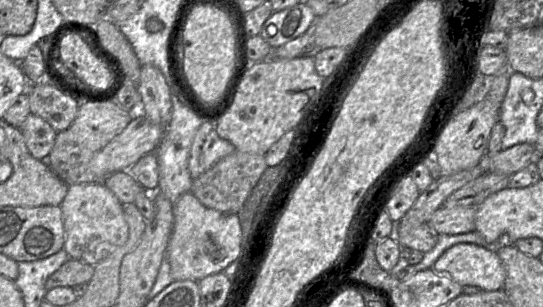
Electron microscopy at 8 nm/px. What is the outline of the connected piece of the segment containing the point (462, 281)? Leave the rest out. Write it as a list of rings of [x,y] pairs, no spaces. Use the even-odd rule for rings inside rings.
[[[470,243],[448,248],[432,268],[461,286],[475,286],[482,291],[502,290],[506,279],[506,270],[495,249]]]

